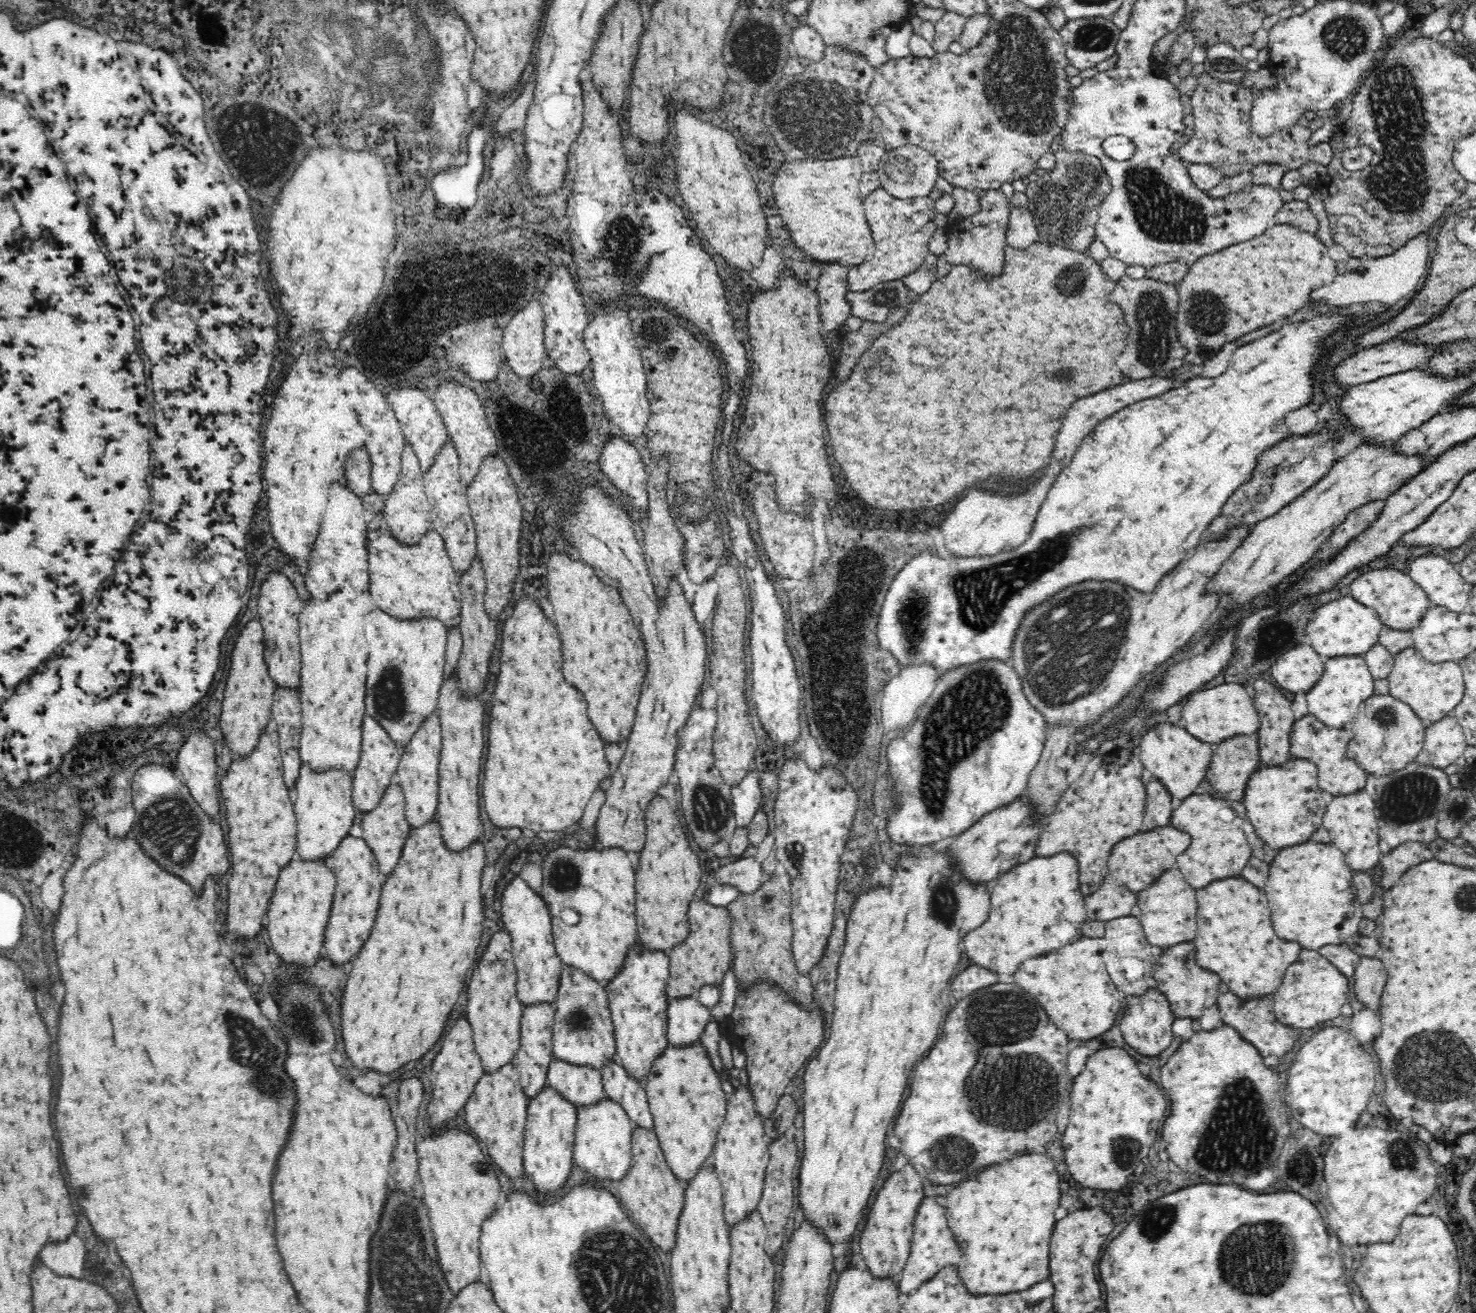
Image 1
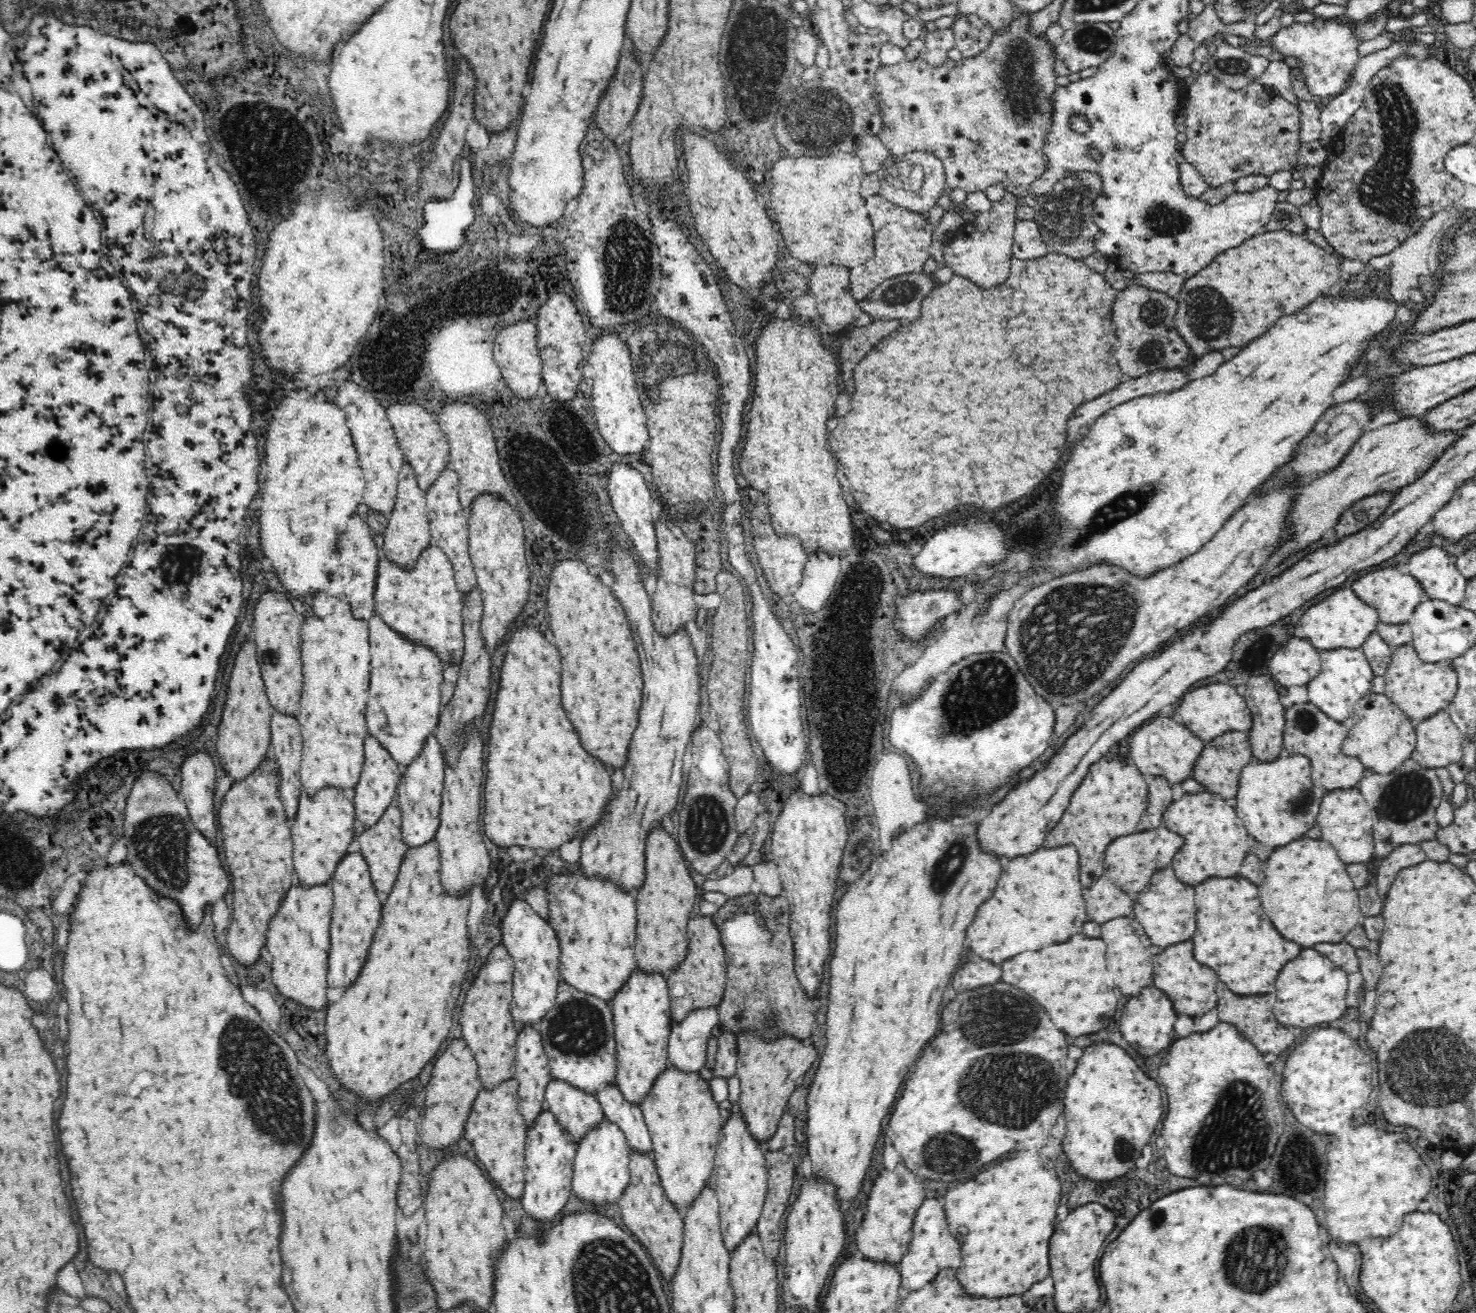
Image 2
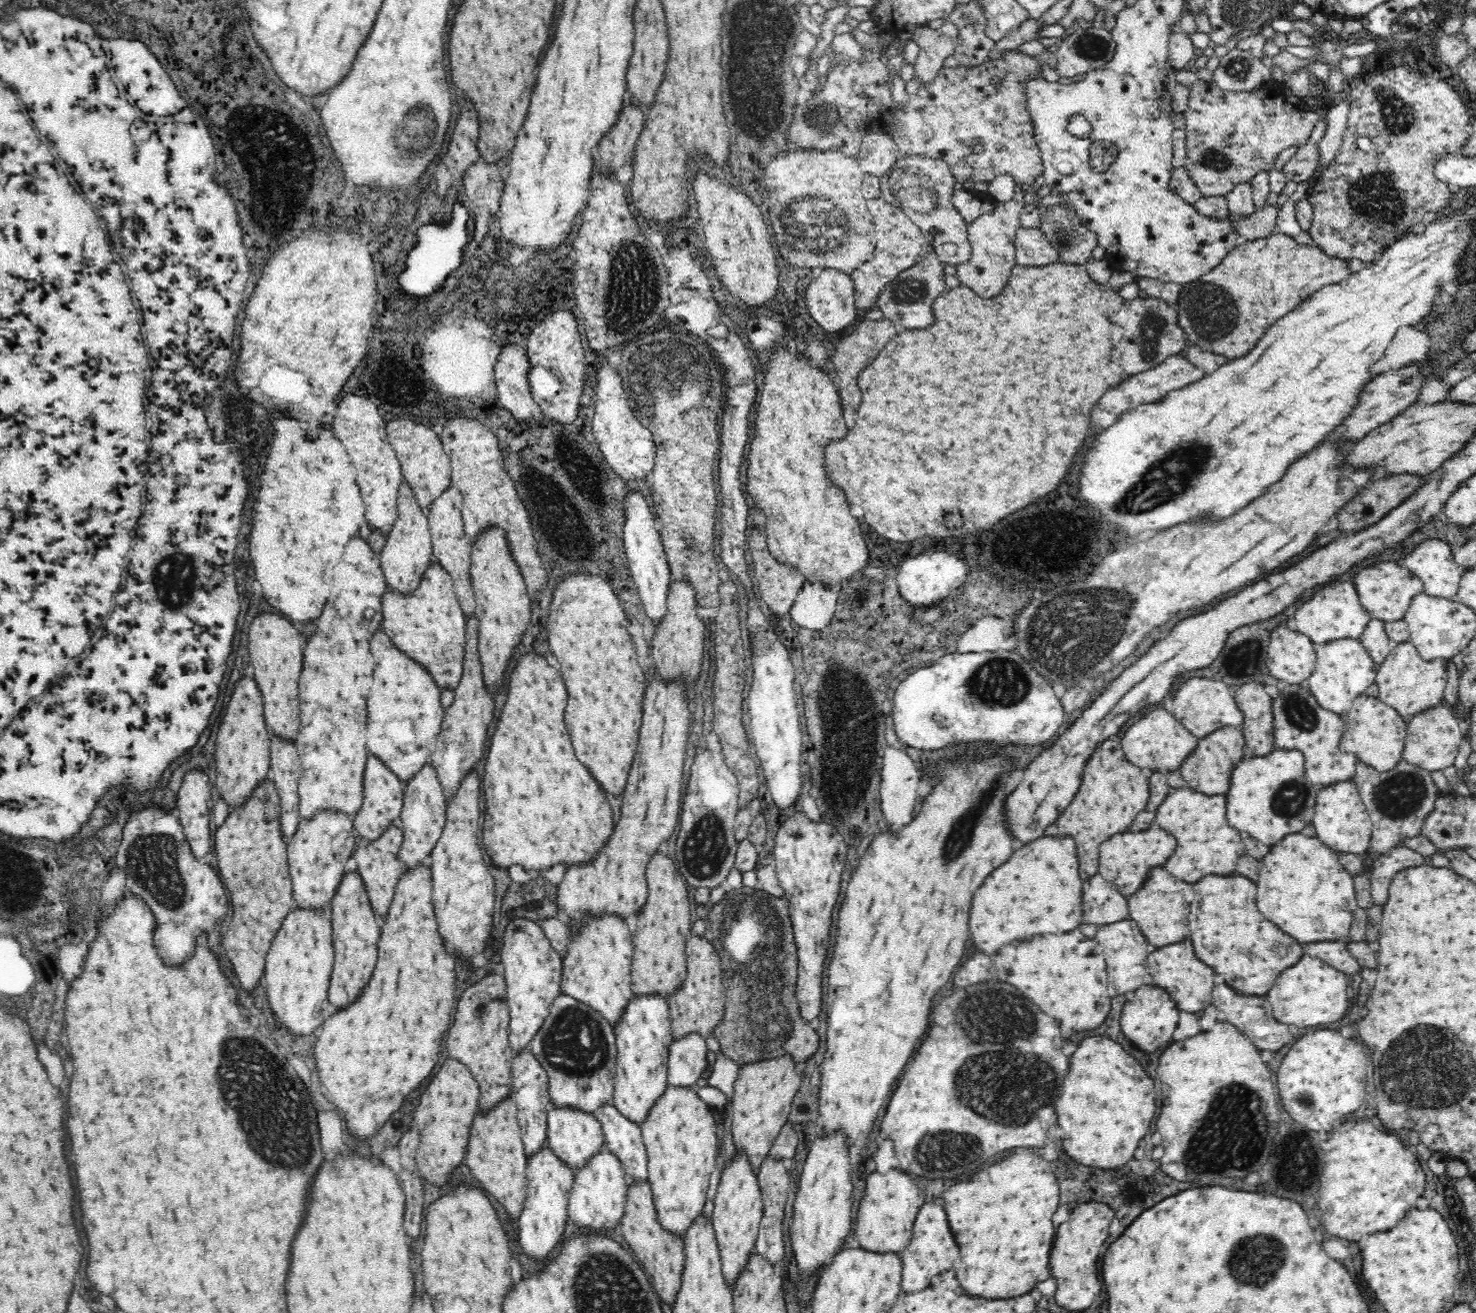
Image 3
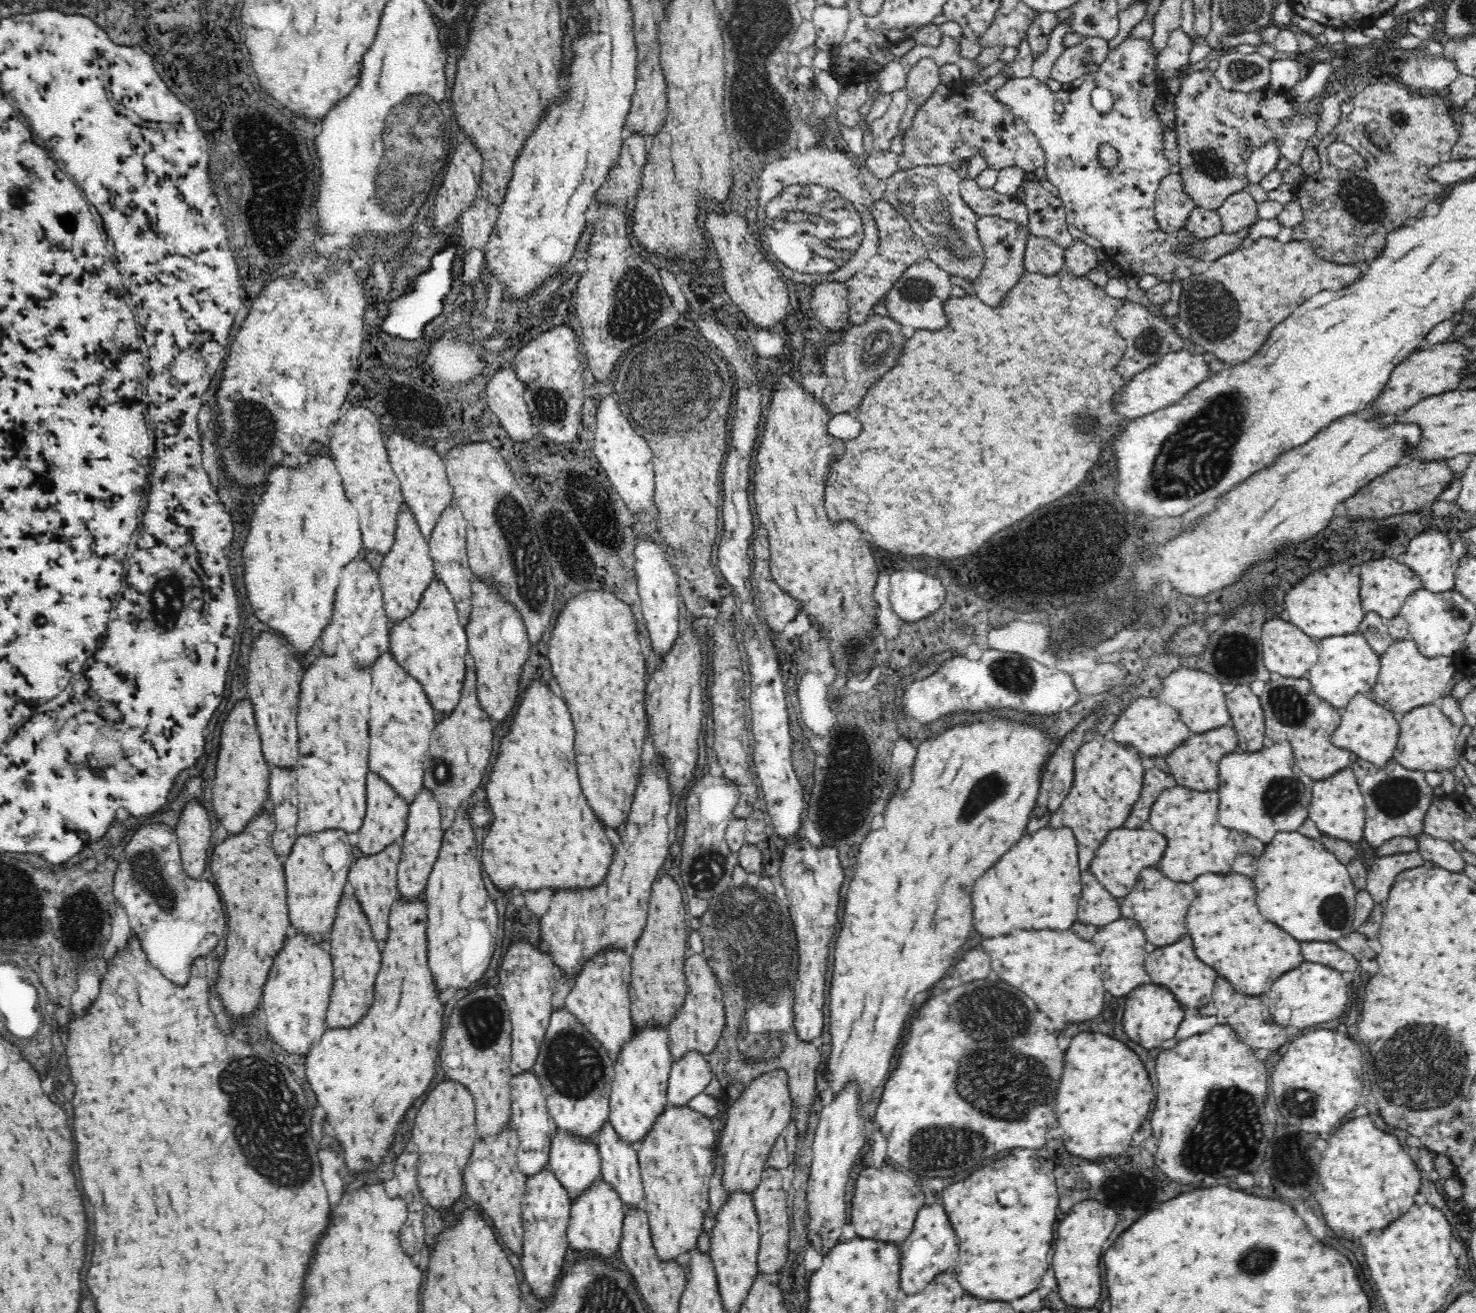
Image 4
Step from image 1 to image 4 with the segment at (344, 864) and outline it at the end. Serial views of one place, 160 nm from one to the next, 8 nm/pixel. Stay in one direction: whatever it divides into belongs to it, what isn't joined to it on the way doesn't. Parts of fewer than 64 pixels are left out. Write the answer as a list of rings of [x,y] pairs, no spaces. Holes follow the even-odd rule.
[[[342,894],[337,904],[336,918],[329,930],[327,949],[330,951],[333,962],[333,982],[327,1008],[328,1027],[339,1027],[352,1024],[352,1020],[360,1020],[364,1012],[368,1010],[368,1004],[372,1004],[372,984],[380,970],[380,948],[378,941],[372,933],[370,921],[358,895]]]

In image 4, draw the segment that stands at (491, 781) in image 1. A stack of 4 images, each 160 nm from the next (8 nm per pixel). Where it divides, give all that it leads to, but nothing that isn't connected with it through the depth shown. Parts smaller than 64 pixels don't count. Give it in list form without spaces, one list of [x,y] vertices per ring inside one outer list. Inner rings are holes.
[[[530,680],[511,715],[510,728],[500,740],[498,756],[486,782],[489,812],[494,820],[482,842],[482,866],[498,890],[512,886],[520,886],[522,890],[544,886],[554,891],[564,887],[591,887],[607,873],[614,846],[588,804],[574,770],[574,728],[568,706],[546,682]]]

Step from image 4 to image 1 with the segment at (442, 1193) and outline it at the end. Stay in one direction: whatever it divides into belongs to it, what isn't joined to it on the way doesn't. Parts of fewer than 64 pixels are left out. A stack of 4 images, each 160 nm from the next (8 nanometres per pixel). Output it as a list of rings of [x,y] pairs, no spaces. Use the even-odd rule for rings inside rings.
[[[466,1016],[458,1018],[454,1028],[450,1030],[450,1036],[444,1040],[444,1048],[440,1050],[440,1054],[432,1062],[429,1078],[434,1089],[431,1091],[432,1098],[427,1105],[427,1112],[430,1124],[434,1127],[435,1124],[452,1120],[462,1110],[468,1096],[472,1095],[477,1080],[484,1074],[484,1066],[482,1066],[482,1060],[476,1052],[473,1029],[470,1024],[471,1022],[468,1022]]]

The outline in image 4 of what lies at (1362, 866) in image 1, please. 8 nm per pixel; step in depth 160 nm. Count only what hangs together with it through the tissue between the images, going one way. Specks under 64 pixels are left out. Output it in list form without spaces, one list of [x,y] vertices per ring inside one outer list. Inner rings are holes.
[[[1352,769],[1340,770],[1331,778],[1316,781],[1312,788],[1312,806],[1308,808],[1310,818],[1314,820],[1323,836],[1332,836],[1357,846],[1364,838],[1366,824],[1366,805],[1364,795],[1360,792]]]

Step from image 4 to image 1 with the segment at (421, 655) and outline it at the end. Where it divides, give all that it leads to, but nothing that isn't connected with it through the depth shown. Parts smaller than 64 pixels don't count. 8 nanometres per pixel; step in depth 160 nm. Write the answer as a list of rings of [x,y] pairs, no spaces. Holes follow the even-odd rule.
[[[385,526],[365,532],[365,554],[368,555],[372,600],[384,612],[405,619],[418,615],[440,617],[446,627],[458,626],[461,616],[461,592],[457,573],[447,556],[445,542],[436,529],[428,529],[415,543],[408,544],[394,537]]]

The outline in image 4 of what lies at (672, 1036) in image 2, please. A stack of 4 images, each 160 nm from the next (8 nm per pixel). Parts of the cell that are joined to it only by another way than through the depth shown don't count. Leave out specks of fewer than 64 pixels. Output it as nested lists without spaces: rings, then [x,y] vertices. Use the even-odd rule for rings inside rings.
[[[688,1049],[672,1061],[667,1084],[668,1102],[674,1105],[688,1104],[696,1094],[703,1092],[712,1075],[707,1053]]]

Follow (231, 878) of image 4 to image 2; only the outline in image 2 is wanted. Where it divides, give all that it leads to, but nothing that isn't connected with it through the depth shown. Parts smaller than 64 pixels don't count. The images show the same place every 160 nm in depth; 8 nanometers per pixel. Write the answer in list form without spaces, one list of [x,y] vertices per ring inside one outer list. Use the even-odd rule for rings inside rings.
[[[267,754],[256,768],[243,779],[234,781],[224,794],[219,809],[219,822],[224,836],[226,866],[232,876],[232,922],[226,933],[230,954],[242,964],[250,964],[260,957],[266,924],[276,912],[276,904],[284,888],[292,882],[292,834],[288,816],[280,800],[280,763]]]

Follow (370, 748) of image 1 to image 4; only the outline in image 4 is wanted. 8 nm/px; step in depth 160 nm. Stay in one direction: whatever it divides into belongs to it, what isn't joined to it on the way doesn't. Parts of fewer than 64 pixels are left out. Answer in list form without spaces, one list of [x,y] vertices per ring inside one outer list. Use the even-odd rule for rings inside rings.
[[[368,772],[367,774],[366,793],[367,805],[364,820],[357,830],[357,847],[364,855],[371,855],[380,852],[392,841],[402,840],[407,824],[409,804],[388,781],[384,780],[384,777],[380,777],[376,772]]]

